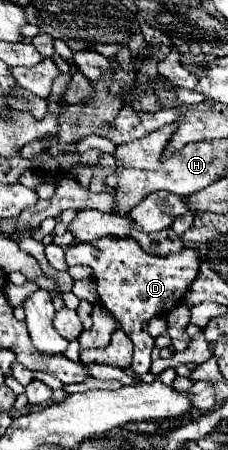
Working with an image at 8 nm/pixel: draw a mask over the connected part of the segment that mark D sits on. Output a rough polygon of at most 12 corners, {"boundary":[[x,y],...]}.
{"boundary":[[131,237],[65,249],[95,271],[99,299],[151,365],[147,321],[199,273],[195,249],[155,257]]}

